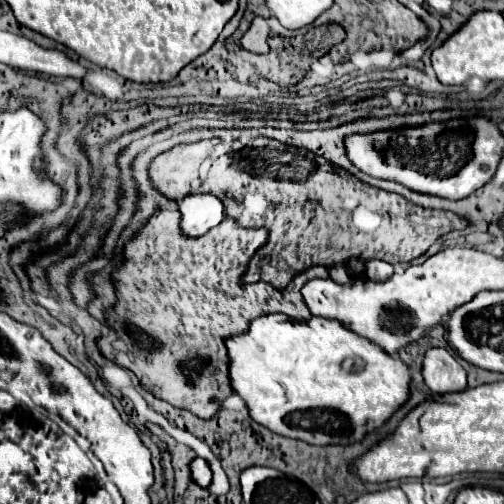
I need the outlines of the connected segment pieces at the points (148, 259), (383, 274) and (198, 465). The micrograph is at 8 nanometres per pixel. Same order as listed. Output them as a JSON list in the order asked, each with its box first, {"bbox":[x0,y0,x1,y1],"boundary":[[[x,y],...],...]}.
[{"bbox":[98,213,330,419],"boundary":[[[162,213],[162,217],[154,217],[154,221],[150,221],[150,229],[138,237],[138,249],[134,249],[134,265],[126,265],[126,273],[122,273],[122,297],[118,297],[118,305],[106,313],[106,323],[110,325],[112,317],[118,333],[106,331],[104,337],[100,337],[98,347],[104,357],[136,373],[142,387],[146,391],[152,391],[158,399],[164,399],[174,407],[188,409],[202,419],[212,419],[218,413],[218,405],[234,395],[228,375],[230,359],[224,341],[228,337],[246,333],[250,321],[262,315],[284,313],[292,319],[310,319],[312,315],[304,303],[300,289],[310,279],[330,277],[328,267],[314,267],[306,269],[306,273],[300,273],[284,291],[276,291],[266,283],[244,283],[242,275],[246,273],[248,261],[266,241],[268,231],[264,227],[244,229],[238,227],[234,219],[222,221],[222,225],[210,229],[200,237],[188,237],[180,229],[180,213]]]},{"bbox":[366,259,392,281],"boundary":[[[370,259],[366,263],[366,271],[368,271],[366,277],[372,281],[386,281],[392,277],[392,265],[380,259]]]},{"bbox":[192,459,212,487],"boundary":[[[196,459],[192,463],[192,477],[194,477],[194,483],[198,483],[200,487],[208,487],[212,483],[212,471],[210,471],[210,465],[204,461],[204,459]]]}]

